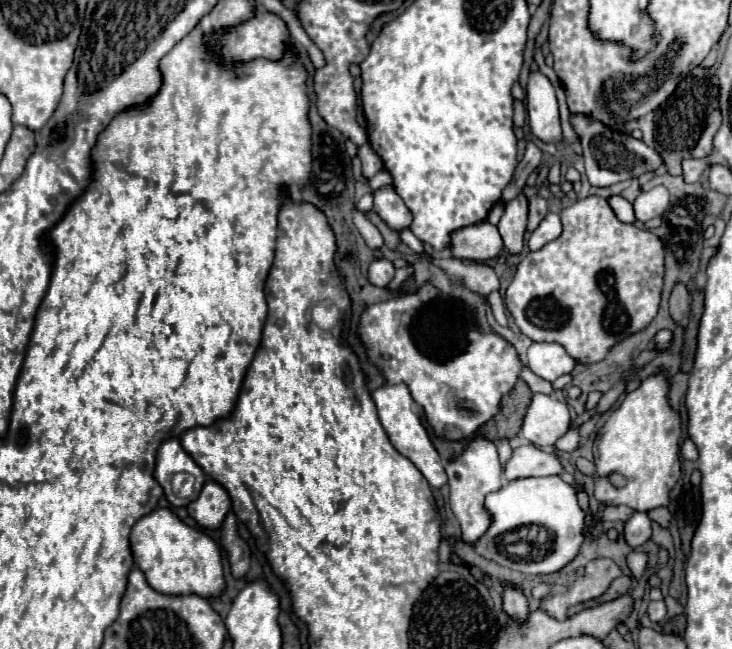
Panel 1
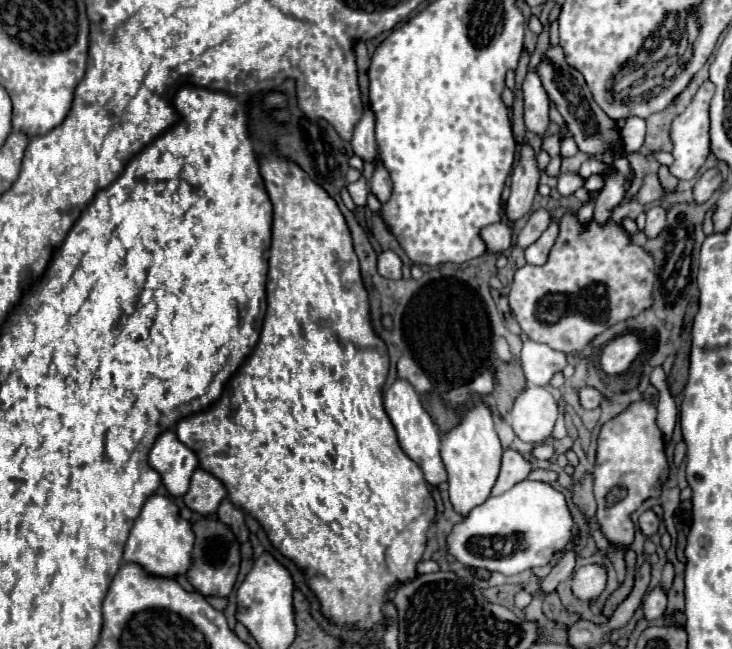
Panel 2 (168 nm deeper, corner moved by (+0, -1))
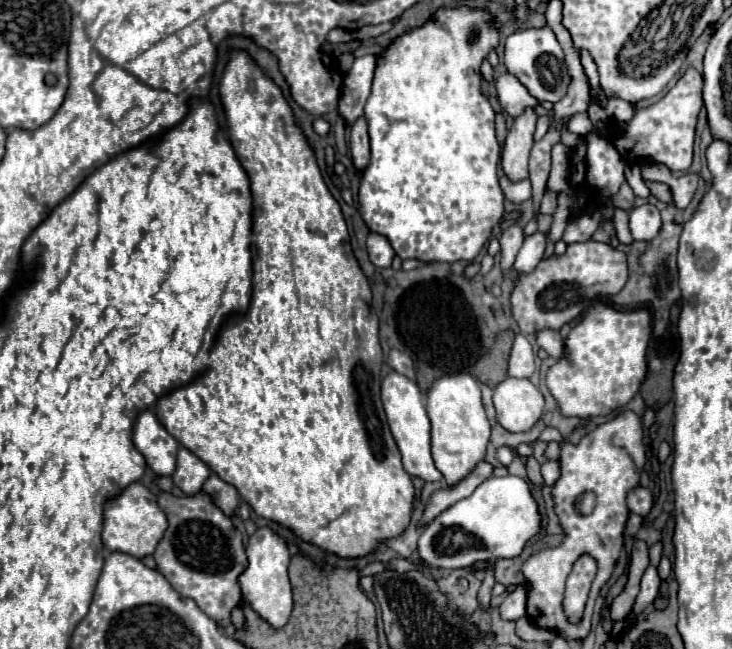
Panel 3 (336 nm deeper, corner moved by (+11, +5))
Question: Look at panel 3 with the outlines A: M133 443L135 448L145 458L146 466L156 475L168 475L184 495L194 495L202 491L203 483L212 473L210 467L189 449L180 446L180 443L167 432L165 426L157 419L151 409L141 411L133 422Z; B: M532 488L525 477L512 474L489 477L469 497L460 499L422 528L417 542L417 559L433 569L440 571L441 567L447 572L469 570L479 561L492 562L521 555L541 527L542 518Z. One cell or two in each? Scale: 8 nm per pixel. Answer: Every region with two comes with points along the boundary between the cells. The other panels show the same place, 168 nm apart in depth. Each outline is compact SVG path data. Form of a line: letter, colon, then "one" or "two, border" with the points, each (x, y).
A: two, border (180, 446), (176, 452), (175, 466), (171, 475)
B: one

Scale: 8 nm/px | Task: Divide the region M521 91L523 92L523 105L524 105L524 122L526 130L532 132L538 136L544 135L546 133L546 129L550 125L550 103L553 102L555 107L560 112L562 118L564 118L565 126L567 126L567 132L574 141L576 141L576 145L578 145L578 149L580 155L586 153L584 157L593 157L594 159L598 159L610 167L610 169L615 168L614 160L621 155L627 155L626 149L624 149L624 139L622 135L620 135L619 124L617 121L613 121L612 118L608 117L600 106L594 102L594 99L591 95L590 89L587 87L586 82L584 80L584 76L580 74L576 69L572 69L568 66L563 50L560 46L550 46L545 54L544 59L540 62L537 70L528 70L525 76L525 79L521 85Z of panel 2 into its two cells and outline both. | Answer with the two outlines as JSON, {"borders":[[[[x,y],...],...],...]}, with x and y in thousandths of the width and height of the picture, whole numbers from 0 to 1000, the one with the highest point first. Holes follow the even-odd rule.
{"borders":[[[[751,71],[743,91],[738,96],[732,112],[740,125],[740,131],[749,143],[749,151],[758,160],[758,165],[770,182],[775,203],[790,223],[792,239],[810,242],[833,257],[840,259],[839,247],[848,239],[857,239],[852,230],[852,214],[847,208],[846,191],[831,180],[820,163],[811,157],[806,137],[802,134],[798,117],[787,106],[776,102],[769,77],[765,71]]],[[[721,108],[712,131],[714,142],[716,188],[719,200],[735,210],[743,208],[751,193],[751,159],[732,108]]]]}

